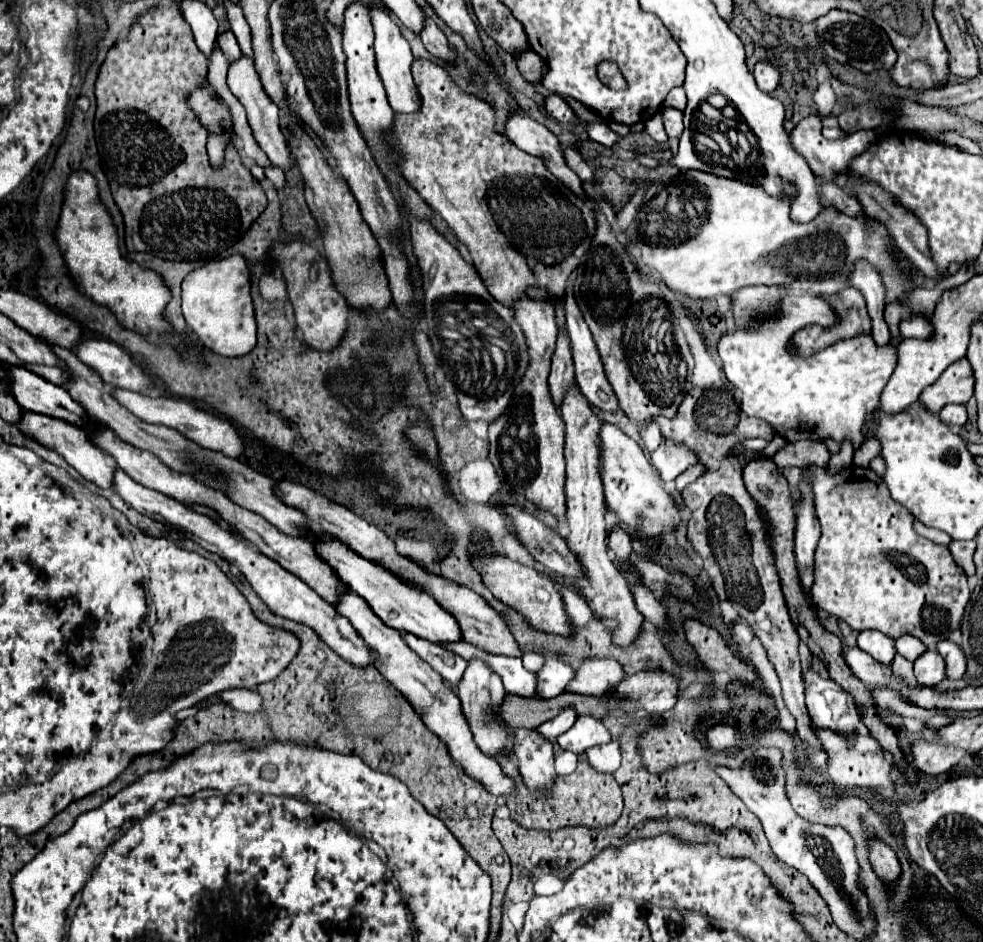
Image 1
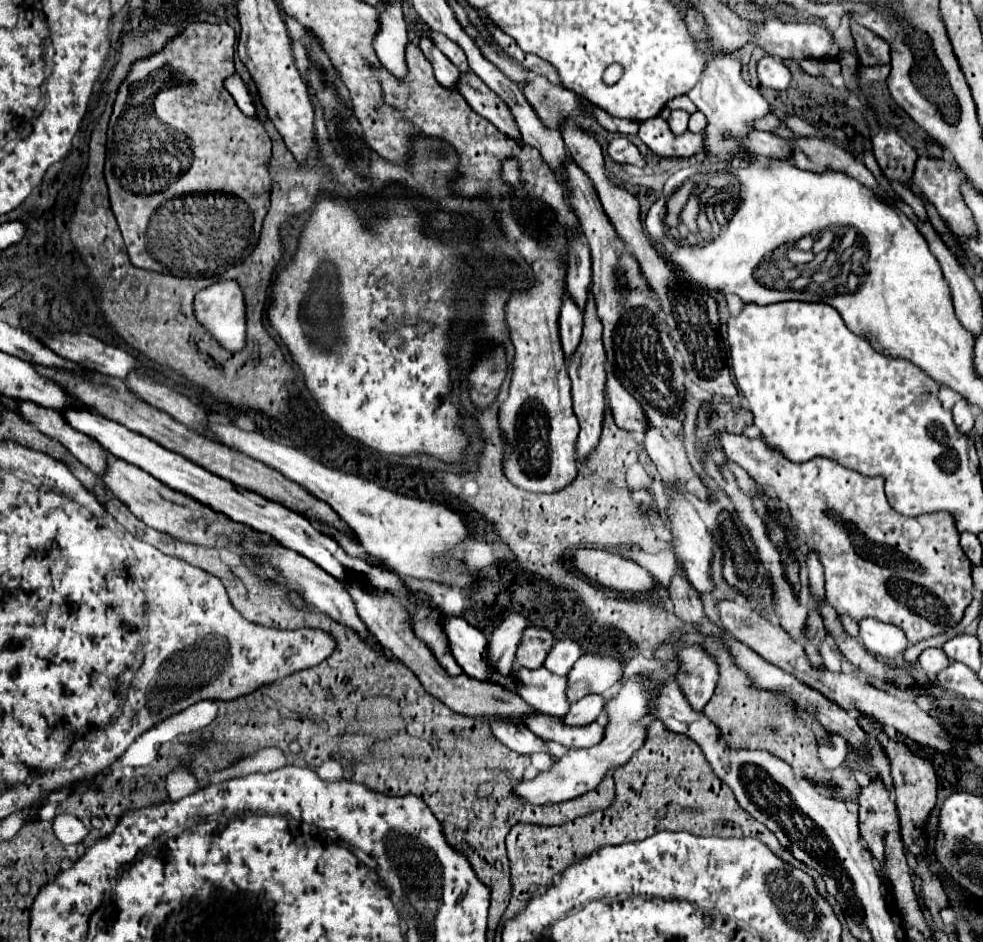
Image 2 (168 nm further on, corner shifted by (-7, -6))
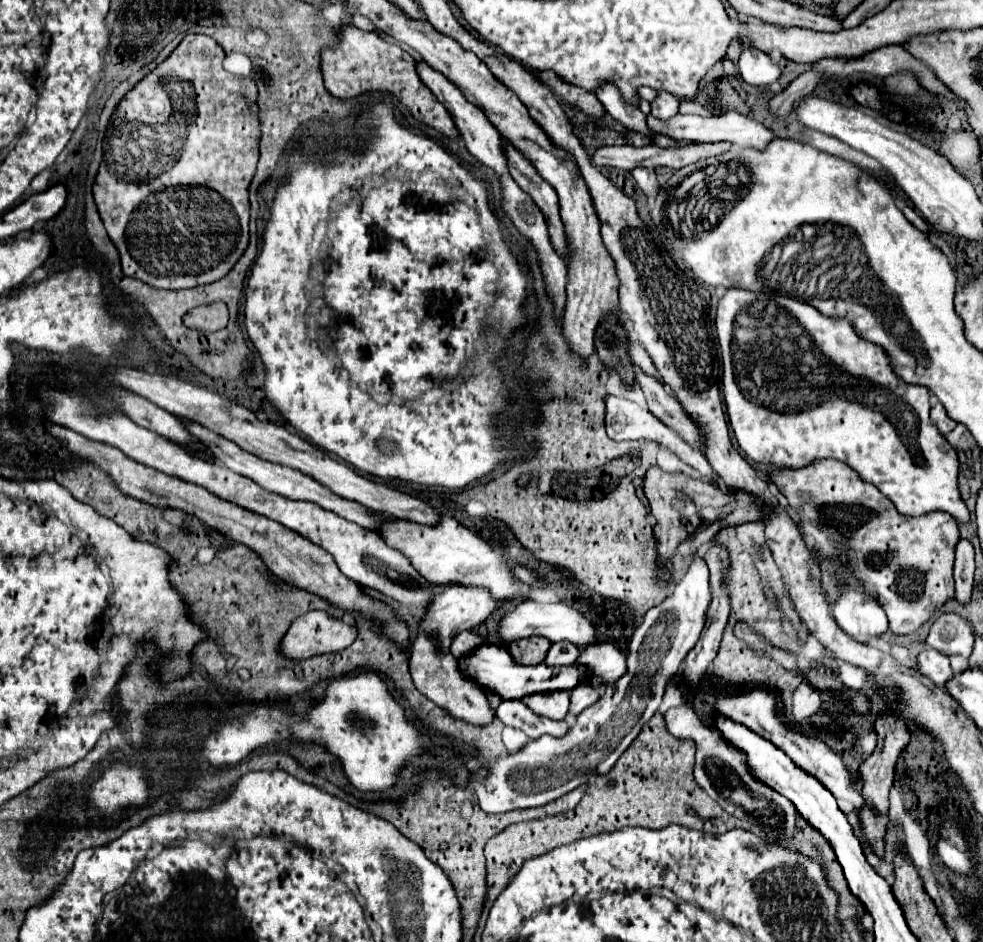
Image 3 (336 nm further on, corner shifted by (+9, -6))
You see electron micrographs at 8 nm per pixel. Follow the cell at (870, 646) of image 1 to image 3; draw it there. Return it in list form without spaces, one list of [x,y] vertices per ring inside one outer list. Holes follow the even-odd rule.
[[[852,588],[840,590],[838,604],[834,606],[834,618],[850,638],[864,644],[880,638],[888,630],[886,614],[878,606],[878,602],[872,596],[866,596],[864,592]]]

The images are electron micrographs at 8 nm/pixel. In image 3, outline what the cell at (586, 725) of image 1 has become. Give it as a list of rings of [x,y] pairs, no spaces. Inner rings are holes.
[[[520,700],[500,702],[500,706],[496,708],[496,716],[506,726],[518,728],[518,730],[526,732],[530,738],[540,738],[544,734],[562,738],[570,730],[566,720],[548,720],[544,716],[538,716],[528,706],[524,706]]]

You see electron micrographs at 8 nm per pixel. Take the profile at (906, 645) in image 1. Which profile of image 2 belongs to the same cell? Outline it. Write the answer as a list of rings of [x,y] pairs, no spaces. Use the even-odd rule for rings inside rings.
[[[928,648],[920,654],[918,658],[922,670],[928,676],[936,676],[940,670],[944,670],[944,666],[950,666],[950,658],[944,654],[942,648]]]

